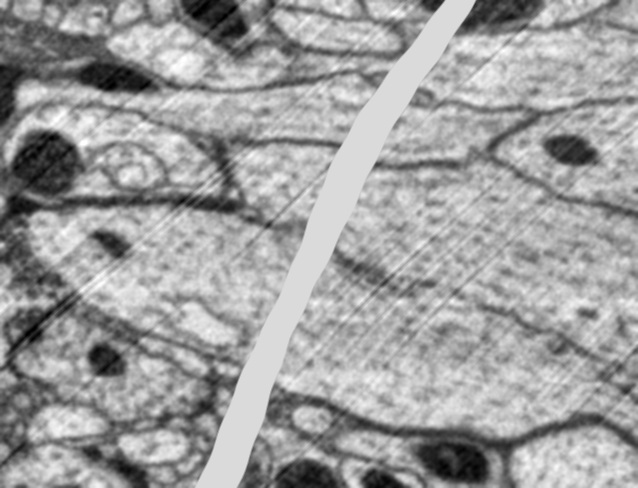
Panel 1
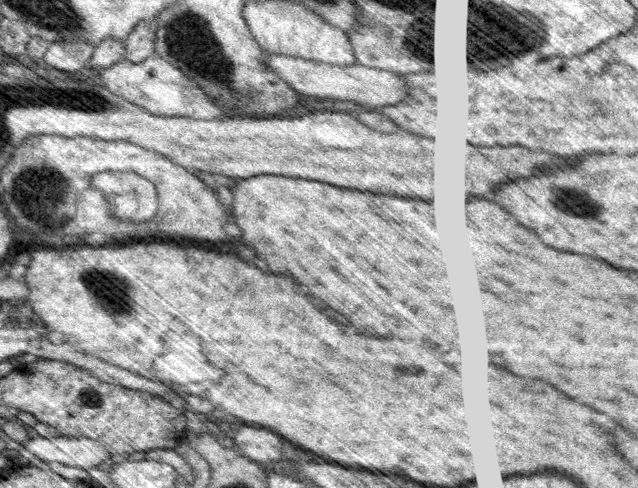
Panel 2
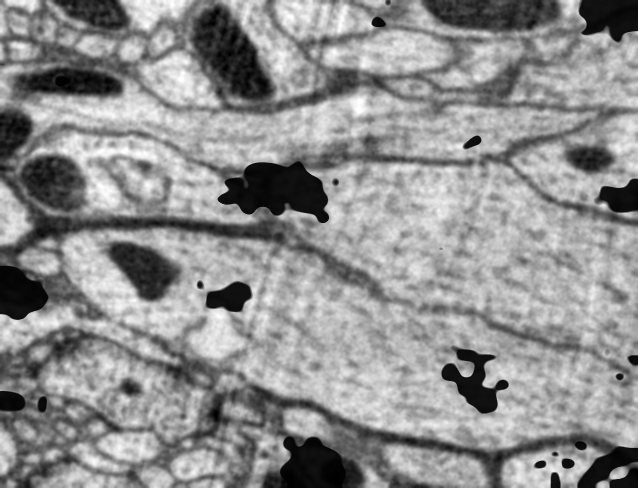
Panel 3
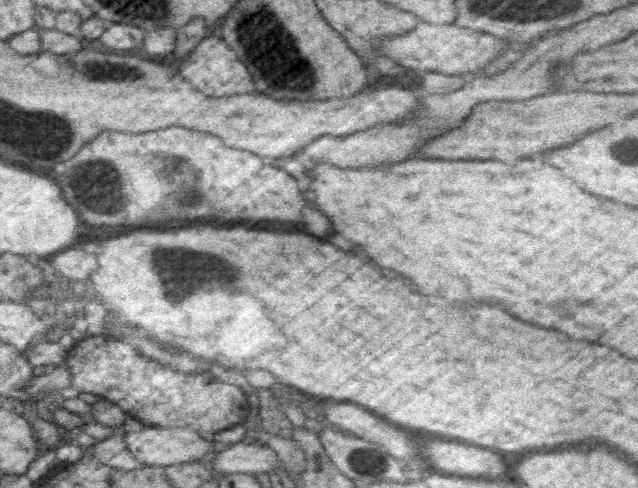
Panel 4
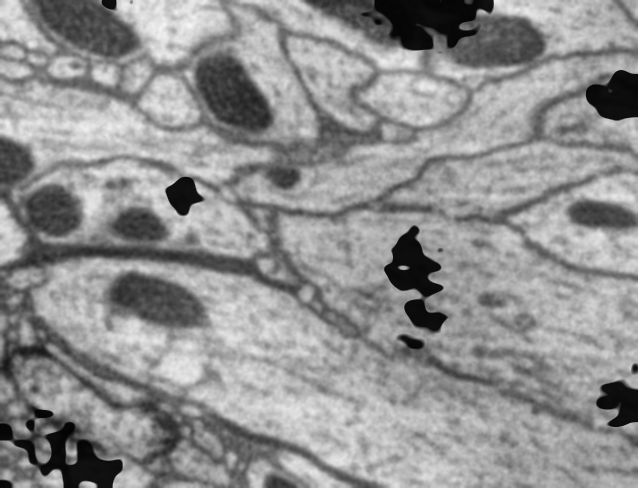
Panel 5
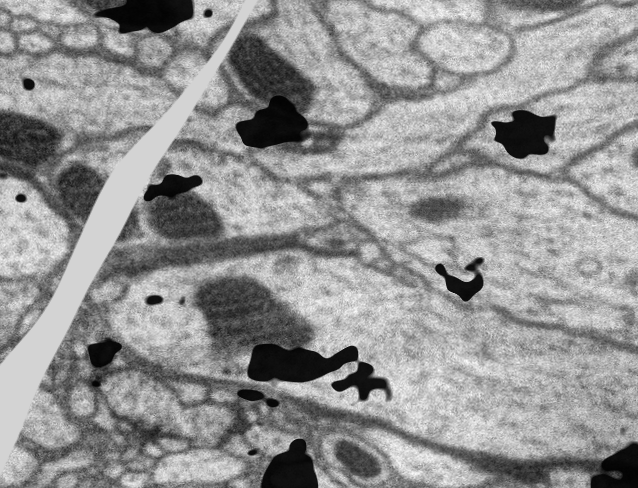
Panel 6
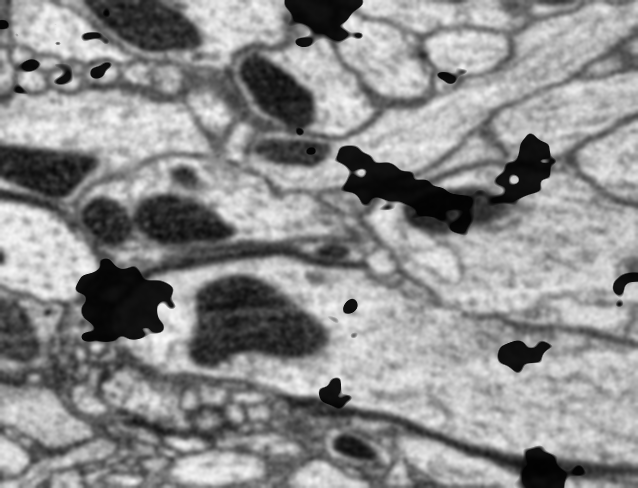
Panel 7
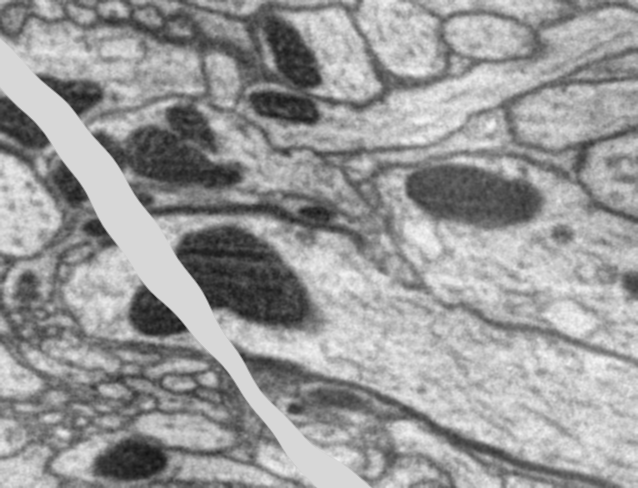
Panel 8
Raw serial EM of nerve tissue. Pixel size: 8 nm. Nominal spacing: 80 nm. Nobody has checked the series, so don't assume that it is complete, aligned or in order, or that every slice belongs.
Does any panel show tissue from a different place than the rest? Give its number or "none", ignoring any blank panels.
none

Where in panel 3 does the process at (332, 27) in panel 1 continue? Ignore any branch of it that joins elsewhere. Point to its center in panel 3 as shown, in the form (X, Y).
(390, 52)

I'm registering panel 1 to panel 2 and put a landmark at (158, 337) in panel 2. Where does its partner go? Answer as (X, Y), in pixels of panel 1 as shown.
(171, 297)

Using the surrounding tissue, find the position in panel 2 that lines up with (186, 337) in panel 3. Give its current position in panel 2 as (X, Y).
(152, 366)

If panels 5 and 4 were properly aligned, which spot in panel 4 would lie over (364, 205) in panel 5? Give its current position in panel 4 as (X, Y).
(421, 160)

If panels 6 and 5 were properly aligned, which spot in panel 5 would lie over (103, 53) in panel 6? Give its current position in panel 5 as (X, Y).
(87, 88)

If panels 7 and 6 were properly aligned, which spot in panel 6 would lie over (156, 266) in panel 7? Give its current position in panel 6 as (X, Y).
(161, 269)

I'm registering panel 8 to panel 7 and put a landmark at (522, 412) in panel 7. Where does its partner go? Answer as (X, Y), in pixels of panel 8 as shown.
(485, 398)

